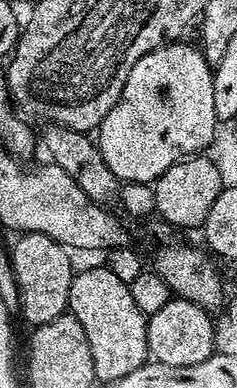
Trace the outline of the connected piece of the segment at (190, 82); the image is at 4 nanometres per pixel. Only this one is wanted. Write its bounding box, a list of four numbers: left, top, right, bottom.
[95,41,219,184]

